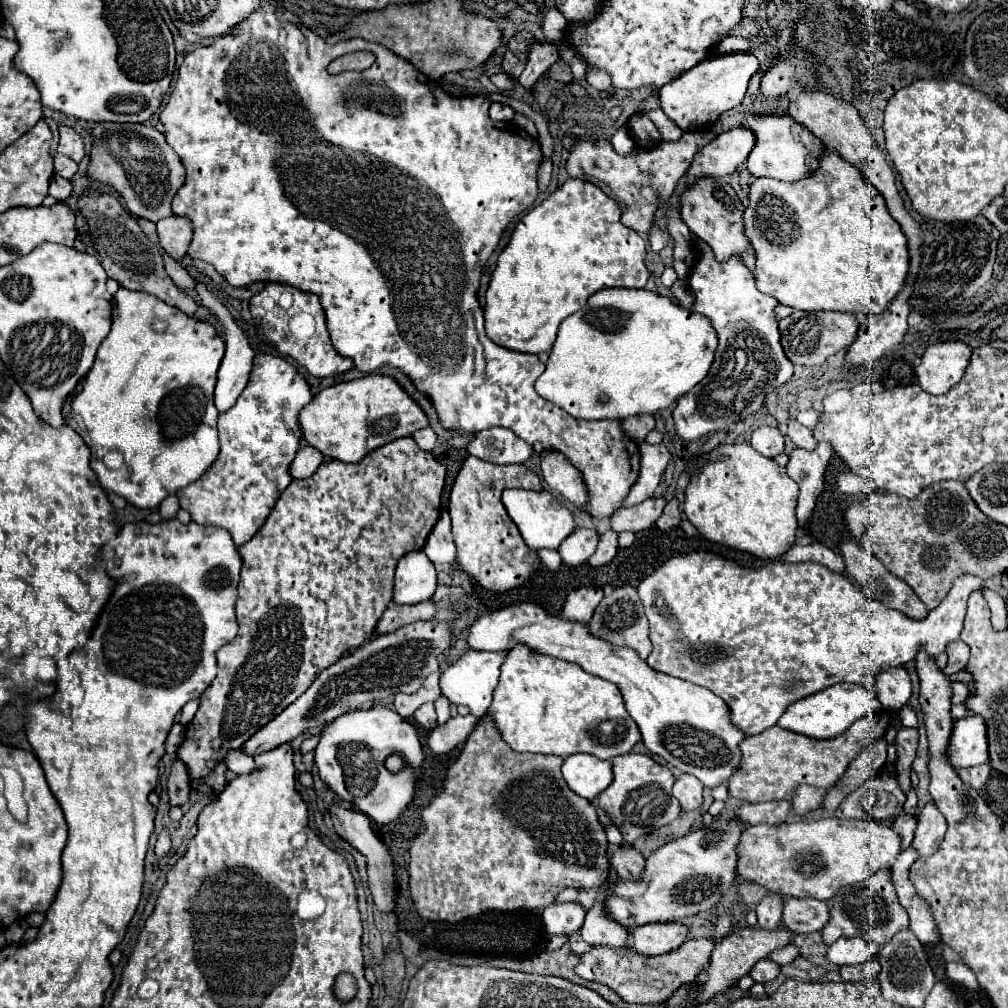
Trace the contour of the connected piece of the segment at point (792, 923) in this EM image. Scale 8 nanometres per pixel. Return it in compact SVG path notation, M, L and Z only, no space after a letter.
M786 898L782 924L790 930L802 932L820 932L830 920L830 906L822 900L802 900Z

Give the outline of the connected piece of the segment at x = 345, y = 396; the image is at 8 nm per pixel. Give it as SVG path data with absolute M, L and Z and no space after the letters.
M368 374L318 392L312 404L302 410L300 424L308 444L342 462L358 462L374 448L430 426L418 402L392 376L384 374Z

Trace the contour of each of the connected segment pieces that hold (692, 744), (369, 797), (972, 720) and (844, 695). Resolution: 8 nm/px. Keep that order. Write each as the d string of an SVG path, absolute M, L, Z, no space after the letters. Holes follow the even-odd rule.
M516 604L480 616L468 634L468 644L474 650L510 650L516 642L524 642L540 654L574 662L588 674L614 682L624 696L630 716L640 728L644 746L678 770L694 774L706 788L724 784L740 768L740 742L746 734L732 724L728 706L714 692L652 670L632 648L606 644L606 640L590 636L590 632L586 632L586 624L548 616L536 604Z
M374 706L370 710L354 710L336 718L324 732L314 750L314 762L318 764L320 778L346 802L352 802L358 810L370 816L378 824L396 820L414 798L414 786L422 774L424 752L416 736L416 728L400 718L386 706ZM388 754L404 754L406 768L400 774L386 770L384 760Z
M966 716L954 722L950 736L948 758L954 768L978 766L990 760L988 756L988 726L982 716Z
M840 682L836 686L820 690L818 694L806 696L806 698L790 704L786 708L786 712L780 716L778 726L786 728L790 732L806 734L810 738L834 738L834 736L846 732L854 720L868 716L868 714L874 714L874 712L880 712L880 710L882 710L882 704L872 690L866 690L856 684Z

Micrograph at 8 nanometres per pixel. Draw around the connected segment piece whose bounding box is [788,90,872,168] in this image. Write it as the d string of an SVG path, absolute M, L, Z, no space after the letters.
M800 92L792 102L790 102L790 110L788 114L798 120L800 124L804 124L814 136L818 136L830 150L836 150L844 160L848 160L850 164L862 168L866 162L866 152L870 152L870 142L872 142L872 134L866 128L866 124L862 122L862 118L858 116L858 110L854 110L854 106L822 92Z

